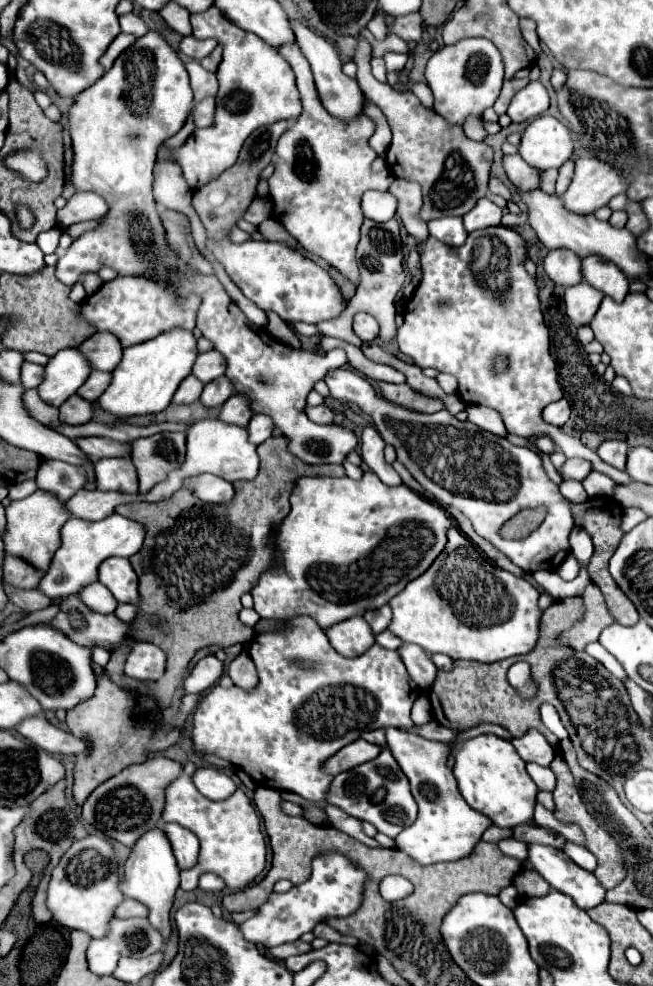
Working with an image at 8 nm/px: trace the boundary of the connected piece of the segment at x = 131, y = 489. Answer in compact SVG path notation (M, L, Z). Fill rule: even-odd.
M99 459L95 463L95 479L99 491L137 493L137 473L131 459Z

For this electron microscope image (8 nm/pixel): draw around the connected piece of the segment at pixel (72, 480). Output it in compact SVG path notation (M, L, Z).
M43 461L37 471L37 489L49 491L57 495L57 499L65 501L75 491L79 491L85 483L85 475L79 471L79 467L61 463L61 461Z

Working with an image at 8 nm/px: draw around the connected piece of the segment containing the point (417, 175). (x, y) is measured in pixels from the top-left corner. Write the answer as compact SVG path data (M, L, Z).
M359 35L357 49L353 55L353 63L357 65L359 87L365 99L383 111L393 133L393 141L385 157L389 171L397 179L415 181L421 185L423 207L419 209L419 217L423 221L449 215L465 215L487 193L493 149L487 143L471 141L463 133L463 127L449 127L445 119L441 119L435 111L427 109L411 91L395 91L387 83L379 83L371 75L369 61L371 45L363 35Z

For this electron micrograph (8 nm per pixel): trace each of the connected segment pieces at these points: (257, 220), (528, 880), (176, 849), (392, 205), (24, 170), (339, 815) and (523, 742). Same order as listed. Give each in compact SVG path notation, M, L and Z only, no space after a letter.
M255 197L253 203L249 205L247 213L243 215L243 219L249 221L249 223L253 223L253 225L261 225L261 223L263 223L265 219L269 219L271 215L273 215L273 205L271 205L271 201L265 199L265 197Z
M523 869L513 879L513 885L515 885L517 893L525 895L525 897L541 897L541 895L551 891L549 883L537 871L533 871L533 869Z
M159 823L159 829L167 835L173 855L177 859L179 869L189 869L197 863L197 853L199 853L199 839L185 827L177 823Z
M365 191L361 197L361 209L367 219L383 223L395 215L397 201L387 191L385 193L383 191Z
M19 151L7 157L7 167L21 173L29 181L41 181L47 175L47 167L37 151Z
M327 805L327 807L325 807L325 813L327 813L327 819L329 819L329 825L331 825L331 827L335 827L335 829L339 829L339 831L343 831L343 833L347 833L347 835L359 839L359 841L363 841L367 847L380 847L375 839L371 839L371 837L367 837L367 835L363 833L359 819L347 815L345 811L341 811L339 807L333 807L333 805Z
M529 729L525 735L511 739L511 743L517 749L519 757L527 763L539 763L541 766L548 767L555 757L553 747L537 729Z

